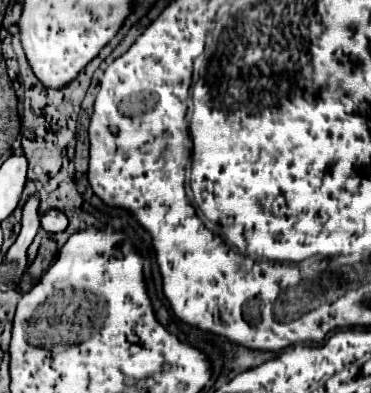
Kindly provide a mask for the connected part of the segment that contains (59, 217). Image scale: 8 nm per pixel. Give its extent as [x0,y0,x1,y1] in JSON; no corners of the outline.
[40,210,68,234]

